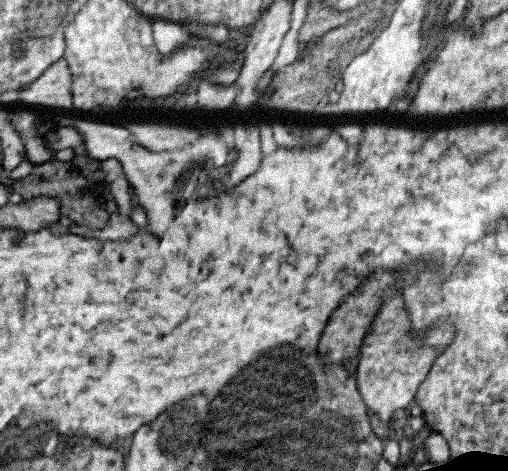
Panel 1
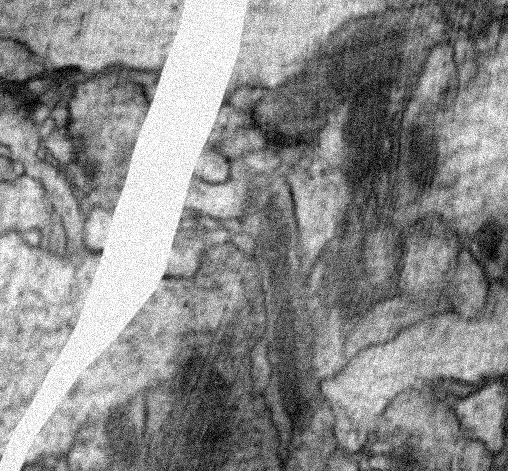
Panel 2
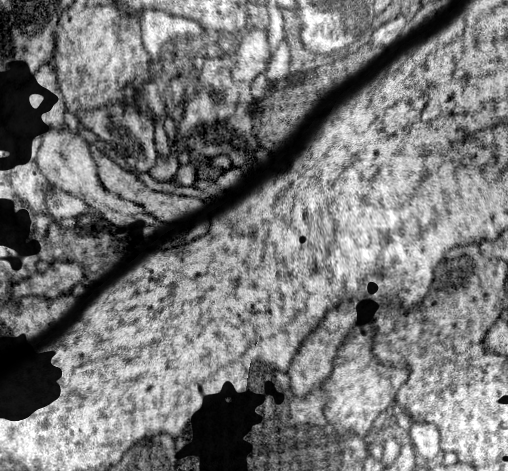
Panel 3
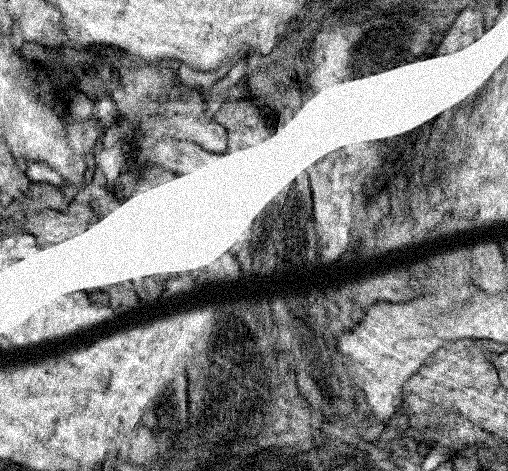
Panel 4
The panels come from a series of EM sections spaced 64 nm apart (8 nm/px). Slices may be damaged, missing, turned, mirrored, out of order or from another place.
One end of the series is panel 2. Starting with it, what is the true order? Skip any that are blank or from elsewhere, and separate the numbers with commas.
2, 4, 1, 3

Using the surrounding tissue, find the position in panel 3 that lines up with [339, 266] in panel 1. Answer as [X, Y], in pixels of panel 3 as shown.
[307, 286]

